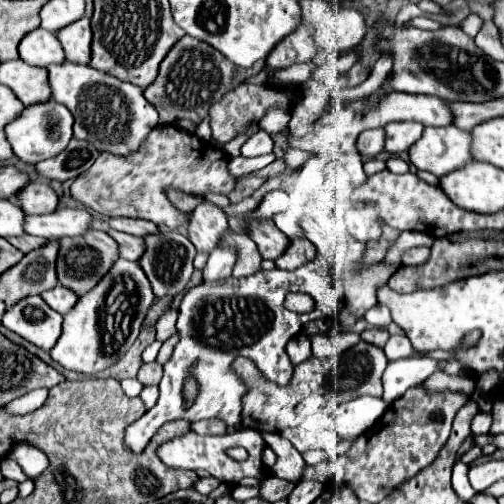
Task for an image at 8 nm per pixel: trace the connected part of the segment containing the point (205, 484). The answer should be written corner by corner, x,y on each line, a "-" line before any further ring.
209,476
209,478
199,478
193,488
195,488
199,494
209,494
209,492
215,490
219,484
221,484
221,482
219,482
217,478
211,478
211,476

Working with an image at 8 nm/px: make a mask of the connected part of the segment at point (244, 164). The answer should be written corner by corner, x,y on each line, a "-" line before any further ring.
265,154
265,156
257,156
257,158
245,158
245,156
239,156
235,160
229,160
229,174
233,178
241,178
241,176
247,176
247,174
253,174
261,168
265,168
267,164
271,164
275,160
275,154

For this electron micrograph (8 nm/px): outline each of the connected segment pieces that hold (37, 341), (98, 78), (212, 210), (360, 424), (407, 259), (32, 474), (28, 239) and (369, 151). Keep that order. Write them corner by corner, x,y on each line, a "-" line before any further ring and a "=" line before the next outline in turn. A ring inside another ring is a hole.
27,296
5,310
1,324
31,344
51,350
61,336
61,314
51,310
41,296
=
59,62
47,66
49,72
49,86
53,92
53,98
61,104
65,104
73,118
73,136
79,140
91,142
101,152
111,154
131,154
135,152
147,134
159,124
157,110
145,100
143,90
121,82
111,74
93,70
91,66
81,66
73,62
=
201,202
189,222
189,240
199,252
211,252
217,248
221,236
229,230
227,216
211,202
=
359,396
347,404
339,404
337,410
333,412
333,430
347,440
355,440
359,434
363,434
367,428
371,428
383,416
385,408
387,408
387,404
375,396
=
409,248
407,252
403,252
403,256
401,256
401,266
403,264
421,264
423,260
427,260
429,258
429,248
=
17,444
11,450
11,458
23,468
23,472
27,474
29,480
39,478
39,474
47,468
49,460
45,458
45,454
41,450
35,450
33,446
25,446
25,444
=
23,234
23,236
19,236
19,238
9,238
9,242
11,242
17,250
21,250
23,254
27,254
27,252
31,252
31,250
35,250
35,248
41,248
47,240
43,240
43,238
39,238
39,236
=
383,128
365,130
365,132
361,132
359,138
357,138
357,152
359,152
361,156
375,158
375,156
383,150
383,142
385,142

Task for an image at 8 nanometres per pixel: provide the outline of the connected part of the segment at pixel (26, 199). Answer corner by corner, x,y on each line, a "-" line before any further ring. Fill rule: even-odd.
29,182
17,194
17,200
25,214
49,214
59,206
59,198
55,190
49,184
41,184
41,182

